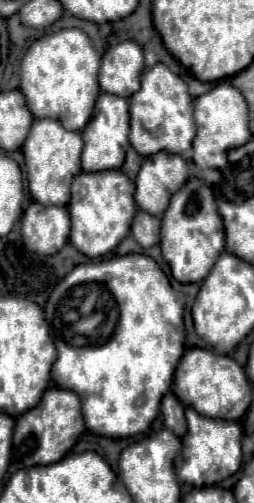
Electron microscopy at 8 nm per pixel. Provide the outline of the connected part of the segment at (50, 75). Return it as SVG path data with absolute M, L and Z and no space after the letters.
M64 28L32 42L20 62L20 90L22 94L26 94L26 104L30 106L34 118L54 118L60 120L62 126L66 126L66 130L82 130L90 120L94 102L100 94L98 66L100 54L96 52L92 40L78 28Z

